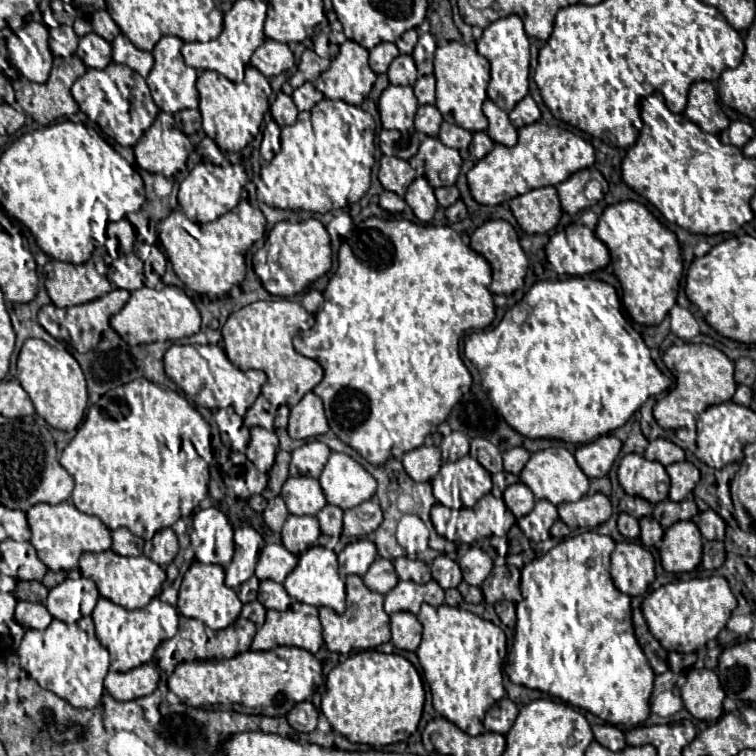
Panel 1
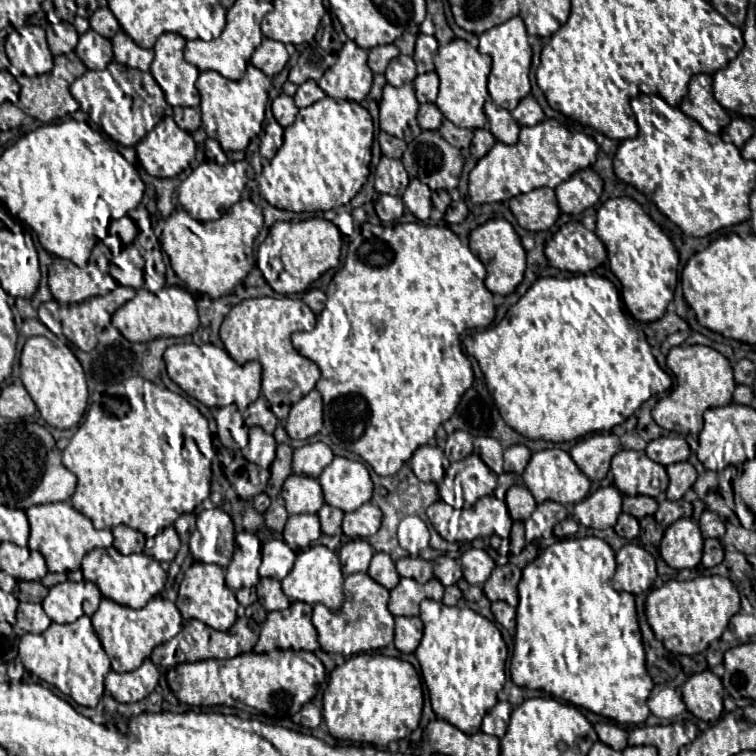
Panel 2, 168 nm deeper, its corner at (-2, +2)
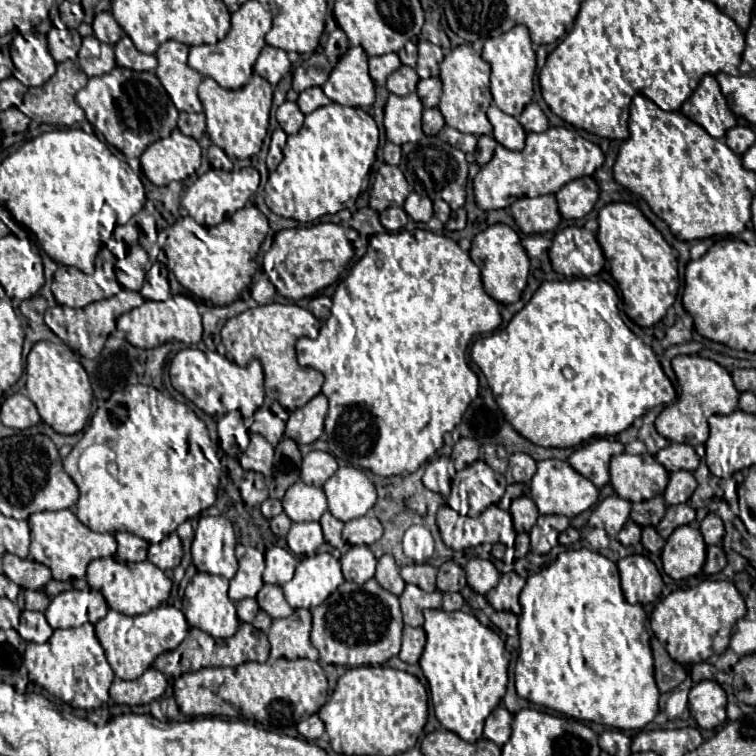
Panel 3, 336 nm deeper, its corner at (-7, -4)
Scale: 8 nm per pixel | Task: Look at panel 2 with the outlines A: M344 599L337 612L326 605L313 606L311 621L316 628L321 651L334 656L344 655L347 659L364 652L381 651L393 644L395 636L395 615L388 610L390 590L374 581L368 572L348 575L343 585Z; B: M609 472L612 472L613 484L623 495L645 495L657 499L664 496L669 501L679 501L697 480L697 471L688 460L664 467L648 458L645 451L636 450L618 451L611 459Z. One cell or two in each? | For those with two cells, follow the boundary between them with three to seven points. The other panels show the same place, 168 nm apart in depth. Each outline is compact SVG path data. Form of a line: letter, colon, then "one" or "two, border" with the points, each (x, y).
A: one
B: two, border (666, 467), (668, 483), (663, 495)

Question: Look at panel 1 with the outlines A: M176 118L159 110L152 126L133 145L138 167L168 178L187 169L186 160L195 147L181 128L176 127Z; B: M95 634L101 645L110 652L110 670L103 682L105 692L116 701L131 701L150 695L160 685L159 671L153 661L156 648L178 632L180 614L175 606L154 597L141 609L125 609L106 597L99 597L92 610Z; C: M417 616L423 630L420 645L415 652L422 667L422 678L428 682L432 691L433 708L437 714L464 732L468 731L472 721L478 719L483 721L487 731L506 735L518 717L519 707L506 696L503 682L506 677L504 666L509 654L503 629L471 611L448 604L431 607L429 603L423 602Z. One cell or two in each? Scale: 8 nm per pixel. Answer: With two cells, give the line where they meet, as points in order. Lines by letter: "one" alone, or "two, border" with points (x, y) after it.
A: one
B: two, border (152, 661), (144, 662), (124, 671), (110, 670)
C: two, border (505, 696), (484, 715), (483, 720)

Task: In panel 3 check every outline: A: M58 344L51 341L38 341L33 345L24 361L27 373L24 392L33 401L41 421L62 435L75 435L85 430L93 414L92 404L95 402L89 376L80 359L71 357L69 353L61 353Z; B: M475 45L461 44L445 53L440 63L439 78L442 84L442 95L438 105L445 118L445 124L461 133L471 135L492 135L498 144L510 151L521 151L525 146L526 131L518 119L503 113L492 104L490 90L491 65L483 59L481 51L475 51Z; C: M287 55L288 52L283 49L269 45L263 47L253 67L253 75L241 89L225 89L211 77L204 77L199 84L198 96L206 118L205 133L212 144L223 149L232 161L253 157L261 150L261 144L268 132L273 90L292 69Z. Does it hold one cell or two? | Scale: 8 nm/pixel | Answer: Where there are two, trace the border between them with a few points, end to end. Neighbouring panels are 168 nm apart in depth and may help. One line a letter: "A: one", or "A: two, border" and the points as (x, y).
A: one
B: two, border (491, 103), (485, 113), (492, 127), (492, 134)
C: two, border (254, 72), (257, 72), (274, 88)

